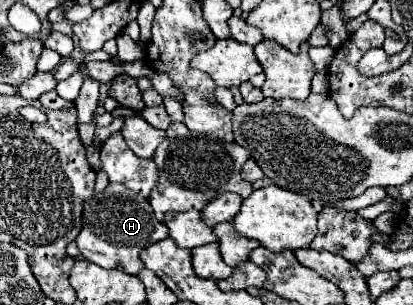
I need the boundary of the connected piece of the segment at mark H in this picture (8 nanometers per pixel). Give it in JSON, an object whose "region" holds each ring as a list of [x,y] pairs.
{"region":[[[110,183],[104,191],[94,193],[88,201],[84,201],[82,223],[82,231],[76,237],[80,255],[104,269],[122,267],[130,275],[144,269],[144,263],[140,263],[140,251],[168,237],[168,229],[154,217],[148,199],[130,191],[122,183]]]}

